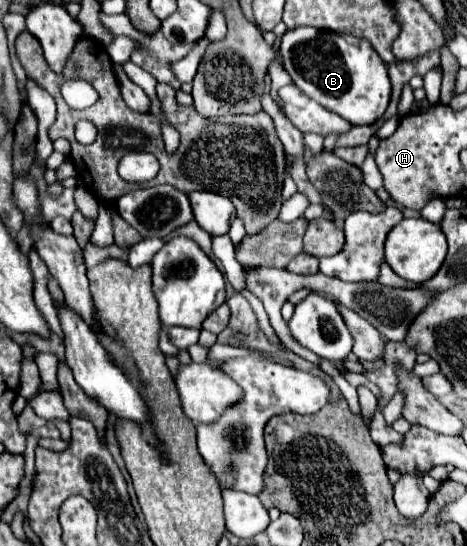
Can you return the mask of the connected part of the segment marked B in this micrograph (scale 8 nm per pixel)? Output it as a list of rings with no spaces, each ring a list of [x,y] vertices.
[[[311,26],[287,30],[281,38],[283,68],[289,72],[295,86],[323,108],[349,120],[369,120],[373,124],[383,116],[391,96],[391,82],[385,62],[367,44],[349,34],[337,34]]]

